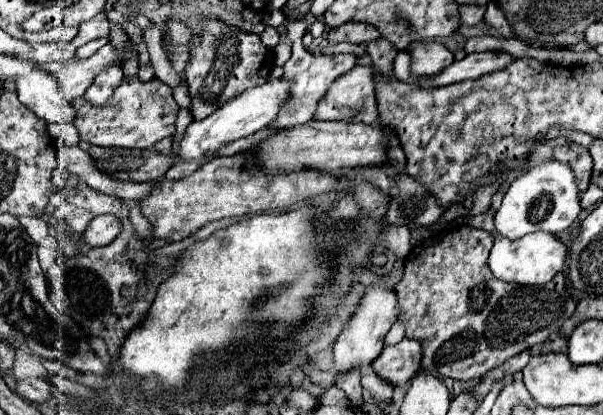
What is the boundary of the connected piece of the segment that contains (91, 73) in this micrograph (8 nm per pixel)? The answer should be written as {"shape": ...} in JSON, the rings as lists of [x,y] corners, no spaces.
{"shape":[[[104,45],[88,59],[68,59],[64,63],[42,63],[40,69],[46,73],[52,73],[60,85],[62,95],[72,101],[76,97],[82,97],[86,89],[92,85],[98,71],[102,71],[110,61],[118,61],[118,65],[124,63],[124,49],[116,49],[112,45]]]}

